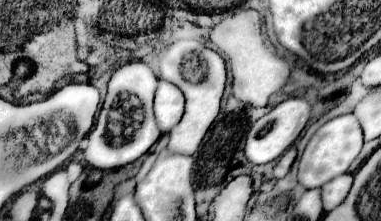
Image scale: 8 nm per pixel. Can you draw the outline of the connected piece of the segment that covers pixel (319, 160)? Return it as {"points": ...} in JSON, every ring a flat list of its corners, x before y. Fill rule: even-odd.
{"points":[[341,115,325,125,321,125,315,135,309,139,301,159,299,159,299,171,297,171,297,181,305,189,321,187,327,181,331,181,337,175,343,175,351,161,359,155,363,147,363,137,361,137,361,125,357,125,357,119,353,115]]}

